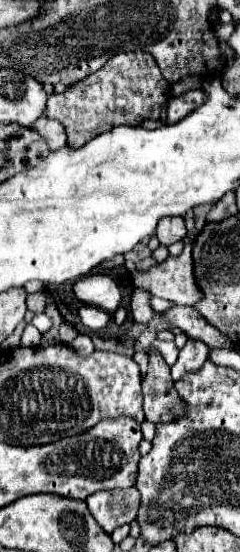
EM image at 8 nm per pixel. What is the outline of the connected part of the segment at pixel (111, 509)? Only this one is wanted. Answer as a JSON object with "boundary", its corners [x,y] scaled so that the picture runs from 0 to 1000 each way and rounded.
{"boundary":[[[571,882],[479,886],[479,889],[413,889],[363,900],[363,918],[396,944],[463,966],[479,955],[546,947],[579,922],[579,889]]]}

